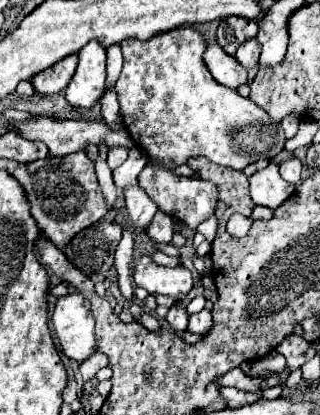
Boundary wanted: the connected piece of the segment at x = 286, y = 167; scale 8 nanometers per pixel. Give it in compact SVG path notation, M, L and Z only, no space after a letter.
M296 157L290 159L290 161L284 161L284 163L280 165L280 175L282 175L288 183L292 183L292 185L300 183L300 173L302 173L302 163L300 163Z

